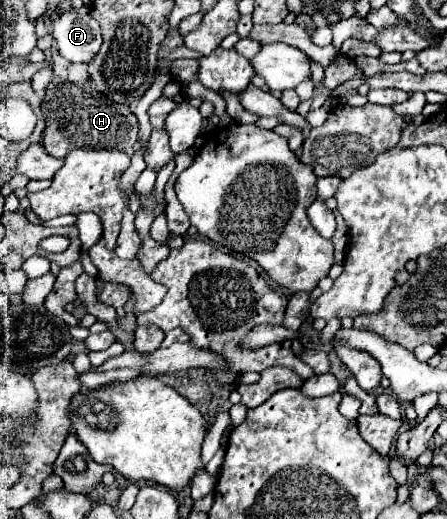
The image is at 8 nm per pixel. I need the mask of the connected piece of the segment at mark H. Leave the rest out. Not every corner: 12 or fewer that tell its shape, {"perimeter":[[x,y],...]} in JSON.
{"perimeter":[[89,81],[47,89],[43,147],[121,149],[137,117]]}

